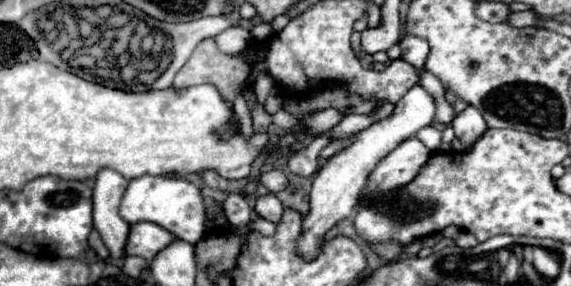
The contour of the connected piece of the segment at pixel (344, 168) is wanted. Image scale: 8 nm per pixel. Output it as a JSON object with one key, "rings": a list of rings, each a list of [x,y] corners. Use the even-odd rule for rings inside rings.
{"rings":[[[422,85],[412,87],[398,101],[392,115],[388,115],[386,119],[380,119],[380,121],[372,123],[370,127],[358,131],[352,137],[352,143],[348,147],[334,153],[316,171],[312,191],[310,191],[310,213],[304,217],[304,231],[298,239],[298,245],[300,245],[298,251],[304,259],[314,259],[314,255],[318,255],[320,245],[324,241],[324,233],[330,227],[334,227],[340,219],[354,217],[354,207],[358,203],[358,195],[362,193],[362,189],[368,181],[368,175],[374,171],[374,167],[380,163],[380,159],[384,159],[402,141],[414,137],[420,129],[428,127],[434,121],[434,111],[436,111],[434,97]]]}

